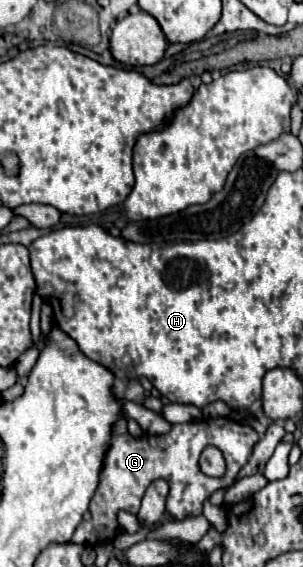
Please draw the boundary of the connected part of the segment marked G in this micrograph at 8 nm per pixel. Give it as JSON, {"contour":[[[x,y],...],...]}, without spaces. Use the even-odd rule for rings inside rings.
{"contour":[[[200,418],[186,424],[176,424],[168,434],[162,436],[142,436],[132,438],[126,430],[126,420],[118,420],[114,426],[114,436],[110,450],[104,458],[104,468],[100,474],[98,490],[90,502],[90,520],[84,520],[74,536],[72,544],[84,544],[90,548],[106,546],[116,540],[120,534],[118,524],[118,510],[126,510],[130,514],[138,514],[140,500],[146,492],[146,488],[162,478],[170,484],[168,494],[168,512],[174,520],[186,520],[202,514],[202,506],[206,498],[216,490],[228,490],[238,472],[246,466],[250,460],[250,454],[254,450],[254,444],[260,440],[258,432],[242,422],[236,422],[232,418]],[[206,446],[216,446],[226,460],[226,474],[220,478],[210,478],[200,470],[200,454]]]}

